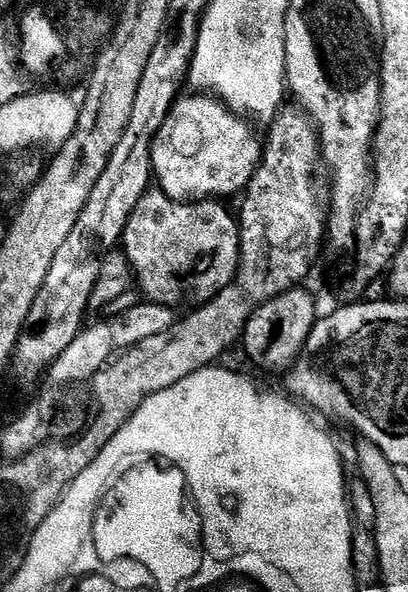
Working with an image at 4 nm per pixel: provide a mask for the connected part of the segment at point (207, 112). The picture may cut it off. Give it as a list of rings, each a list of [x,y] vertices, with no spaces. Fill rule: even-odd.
[[[192,94],[189,100],[183,100],[171,113],[170,127],[152,146],[152,170],[158,188],[170,199],[183,202],[211,201],[231,192],[243,193],[253,176],[254,165],[262,156],[262,144],[260,148],[251,126],[244,121],[247,119],[208,94]]]

